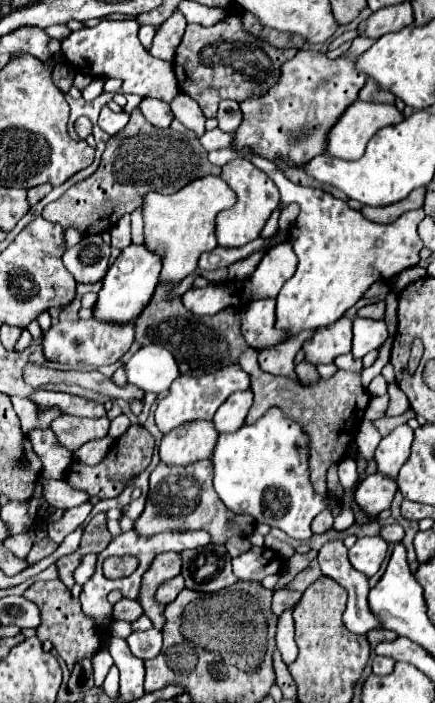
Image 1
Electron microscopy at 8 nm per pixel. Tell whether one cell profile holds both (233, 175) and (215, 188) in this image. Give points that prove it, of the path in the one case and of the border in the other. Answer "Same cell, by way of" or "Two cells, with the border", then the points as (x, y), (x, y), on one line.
Two cells, with the border (218, 246), (216, 237), (217, 216), (220, 214), (220, 211), (229, 209), (237, 203), (236, 193), (220, 176)

